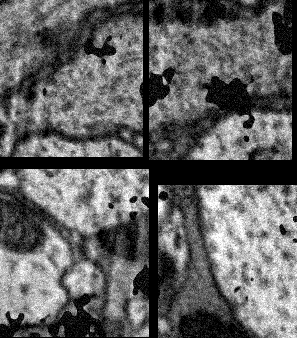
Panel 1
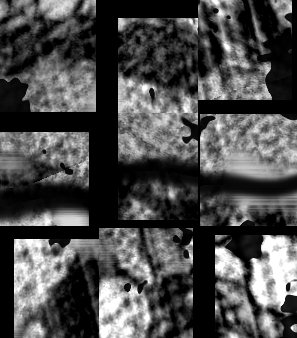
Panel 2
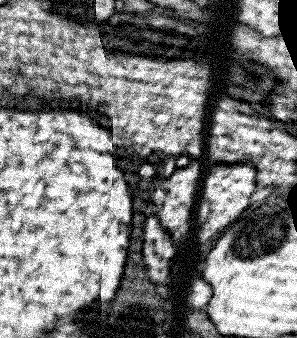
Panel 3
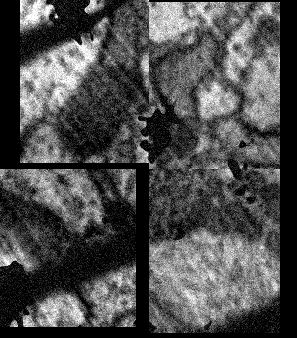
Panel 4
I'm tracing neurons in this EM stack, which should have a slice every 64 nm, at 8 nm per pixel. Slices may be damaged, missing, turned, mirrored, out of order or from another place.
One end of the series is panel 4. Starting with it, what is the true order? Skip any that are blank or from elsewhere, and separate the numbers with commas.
4, 2, 3, 1

